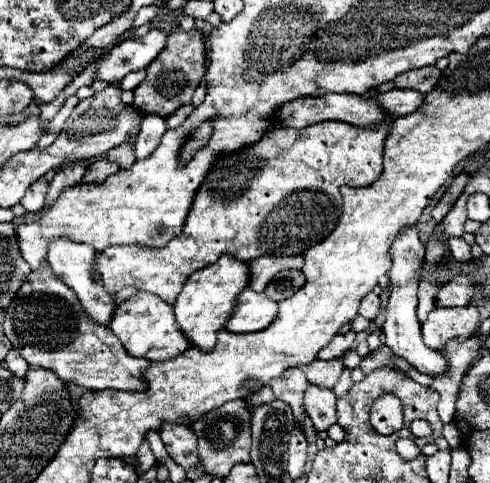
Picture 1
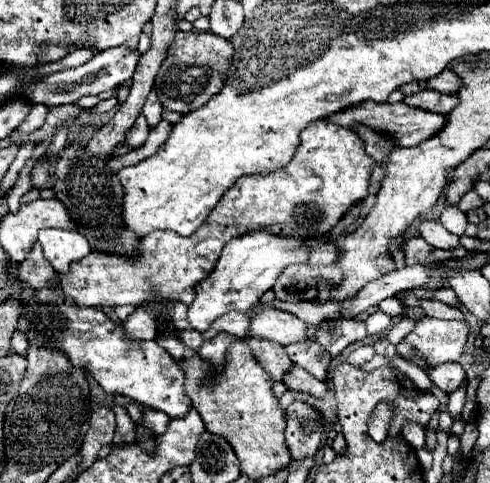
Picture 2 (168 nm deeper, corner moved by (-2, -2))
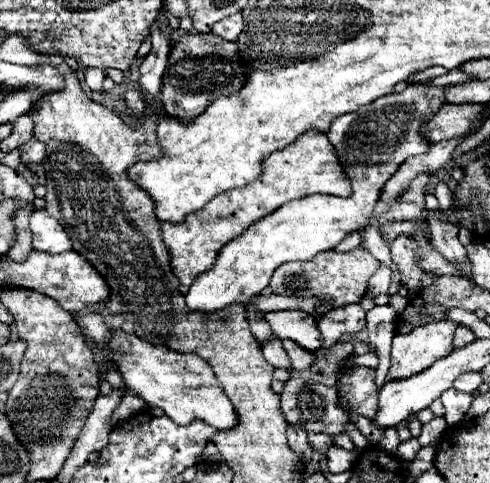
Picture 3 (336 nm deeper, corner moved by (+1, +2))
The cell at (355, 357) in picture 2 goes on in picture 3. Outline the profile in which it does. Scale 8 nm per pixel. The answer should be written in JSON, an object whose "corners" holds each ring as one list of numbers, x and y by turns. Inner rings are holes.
{"corners":[[370,350,370,352,366,352,366,354,362,354,362,356,352,356,352,362,356,362,358,366,372,366,372,368,376,368,378,366,378,356,374,354,374,350]]}

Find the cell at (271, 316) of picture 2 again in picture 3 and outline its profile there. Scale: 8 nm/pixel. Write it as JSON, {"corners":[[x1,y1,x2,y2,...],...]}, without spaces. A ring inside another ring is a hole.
{"corners":[[268,312,264,314,272,332,284,340,290,338,306,350,320,348,320,332,316,328,316,316,304,316,304,312]]}

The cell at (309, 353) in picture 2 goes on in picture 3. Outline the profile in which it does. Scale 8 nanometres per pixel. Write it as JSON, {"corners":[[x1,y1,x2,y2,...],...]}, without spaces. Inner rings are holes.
{"corners":[[284,340,284,350,288,352,294,370,308,370,314,364,314,360,316,360,316,352,310,352,306,348,300,348,292,340]]}

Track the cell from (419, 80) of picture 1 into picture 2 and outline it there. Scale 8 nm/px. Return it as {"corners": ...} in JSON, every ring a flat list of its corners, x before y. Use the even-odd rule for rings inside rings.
{"corners":[[443,70,439,76,429,80,429,88,437,90,437,92,455,94,459,88,463,88,463,82,459,80,459,76,453,70]]}

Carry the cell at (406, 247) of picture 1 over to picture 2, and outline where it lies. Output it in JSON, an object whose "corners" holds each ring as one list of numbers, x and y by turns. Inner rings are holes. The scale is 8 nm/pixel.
{"corners":[[459,362,441,364,441,366,433,368,433,370,429,370,427,374,429,374,429,378,433,380,433,384,439,386,439,388,441,388,443,392,447,392,447,394,451,394,451,392,455,392,457,388,465,386,467,380,469,380,467,374,465,374,465,370,463,370,463,366,461,366]]}

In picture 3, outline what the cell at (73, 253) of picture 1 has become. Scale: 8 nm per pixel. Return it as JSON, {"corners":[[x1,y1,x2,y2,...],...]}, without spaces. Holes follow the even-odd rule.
{"corners":[[34,210,30,216,30,230,32,230,32,244,34,250,60,254,72,250,72,240,60,226,56,218,52,218,46,210]]}

